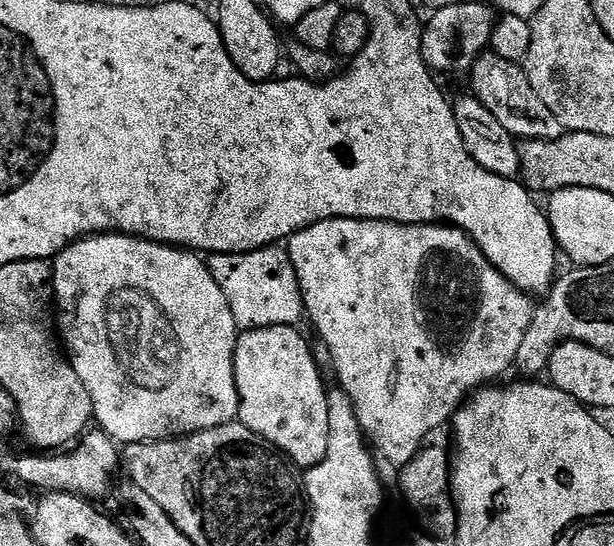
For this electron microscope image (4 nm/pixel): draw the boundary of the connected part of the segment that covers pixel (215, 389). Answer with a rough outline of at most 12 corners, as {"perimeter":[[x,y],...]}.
{"perimeter":[[86,235],[59,335],[121,445],[238,418],[208,262]]}

